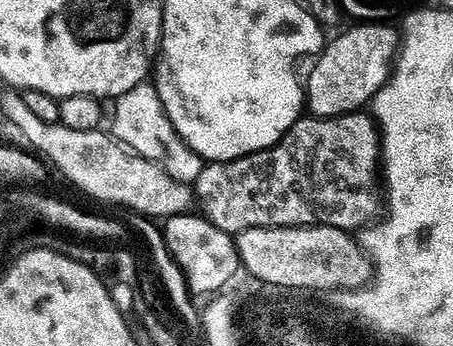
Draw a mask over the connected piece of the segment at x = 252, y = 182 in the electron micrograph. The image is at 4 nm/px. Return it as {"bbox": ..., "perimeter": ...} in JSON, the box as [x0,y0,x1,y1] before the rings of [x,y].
{"bbox":[194,114,385,237],"perimeter":[[[371,114],[343,115],[337,119],[302,117],[270,149],[241,155],[241,159],[229,163],[209,162],[194,184],[194,199],[204,218],[227,235],[235,237],[255,227],[337,227],[360,233],[373,226],[385,210],[380,129]]]}

